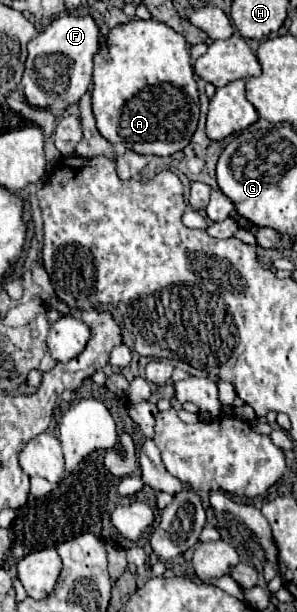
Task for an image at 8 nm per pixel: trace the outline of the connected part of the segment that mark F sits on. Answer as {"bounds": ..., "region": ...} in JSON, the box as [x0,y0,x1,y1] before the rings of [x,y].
{"bounds":[20,16,102,110],"region":[[[60,16],[46,30],[42,30],[38,38],[30,40],[20,80],[20,90],[26,102],[34,108],[46,110],[66,110],[76,104],[92,84],[92,58],[98,52],[100,38],[102,32],[92,16]]]}

